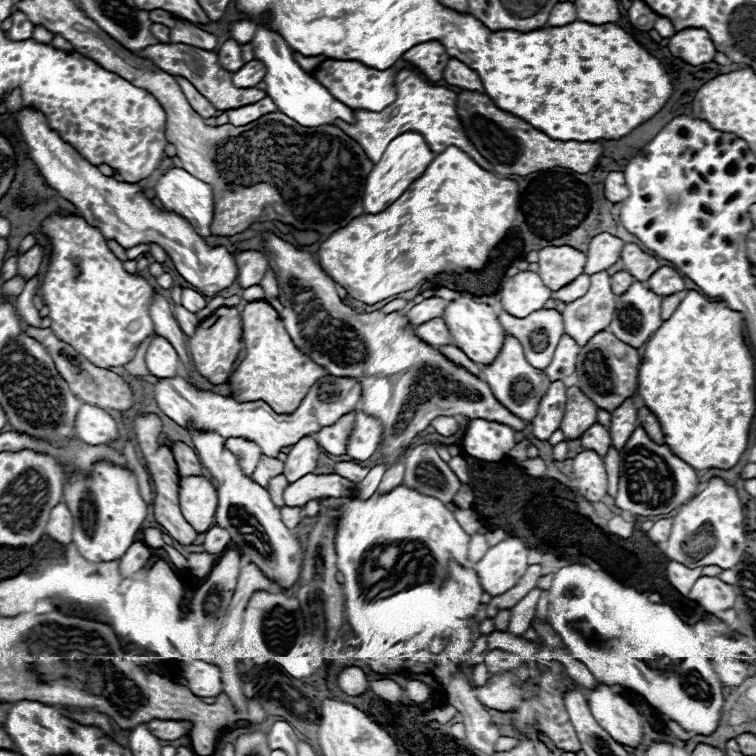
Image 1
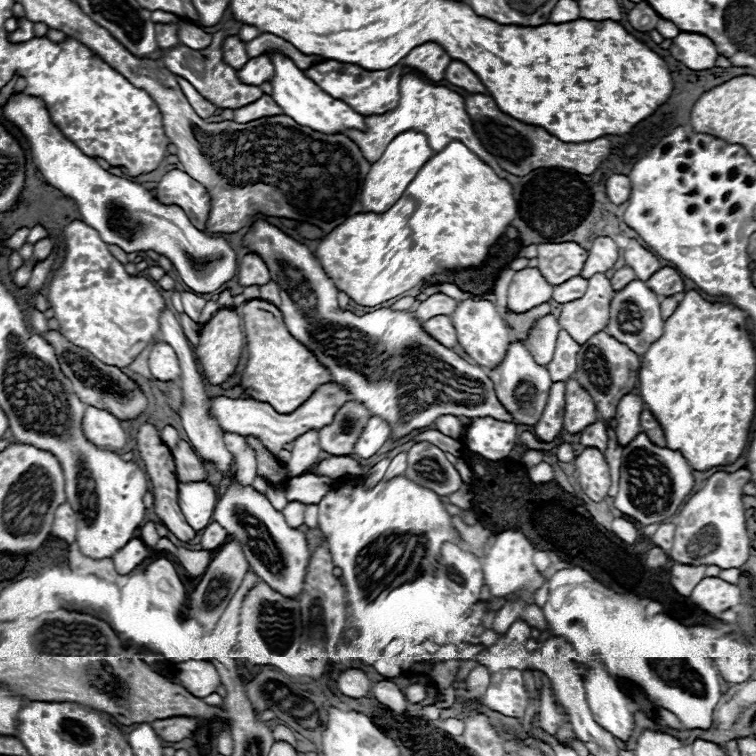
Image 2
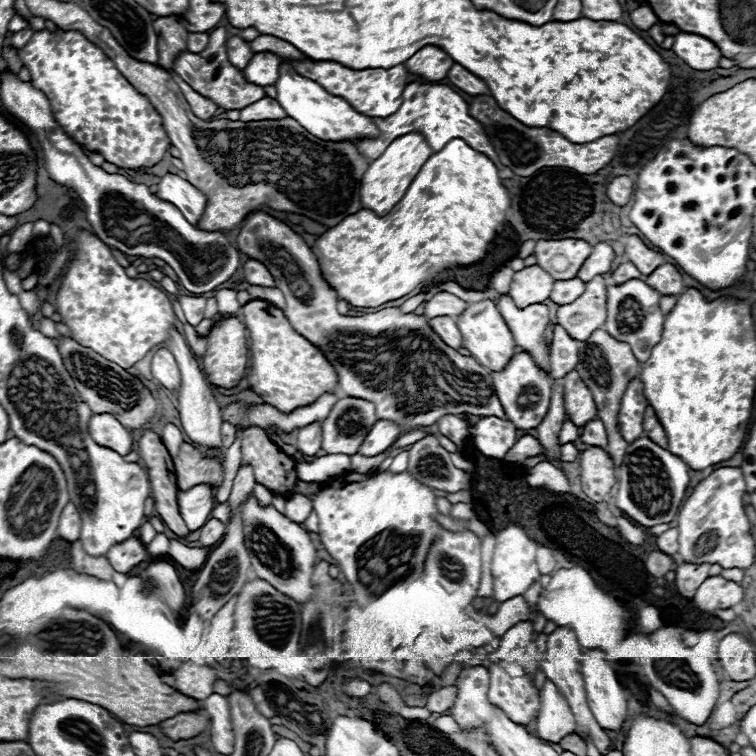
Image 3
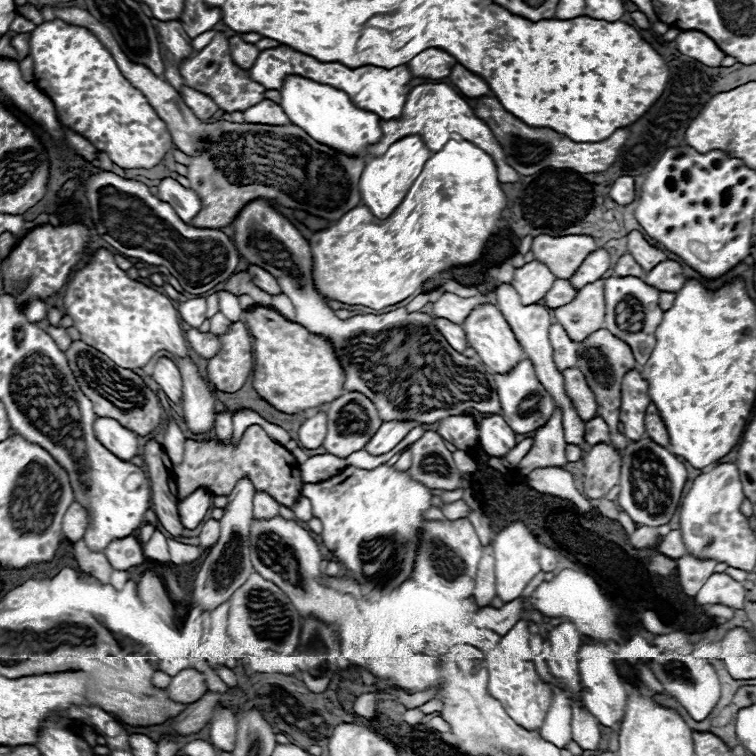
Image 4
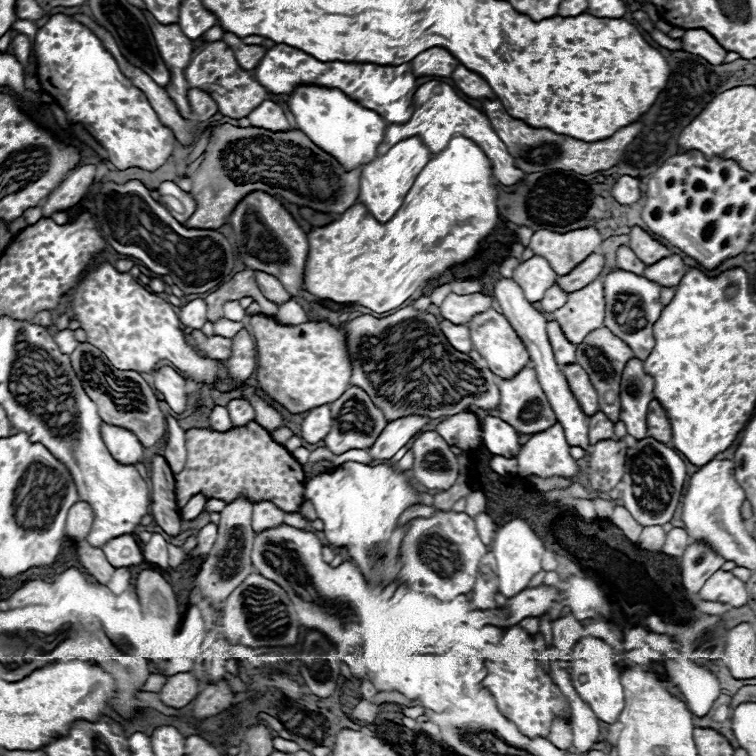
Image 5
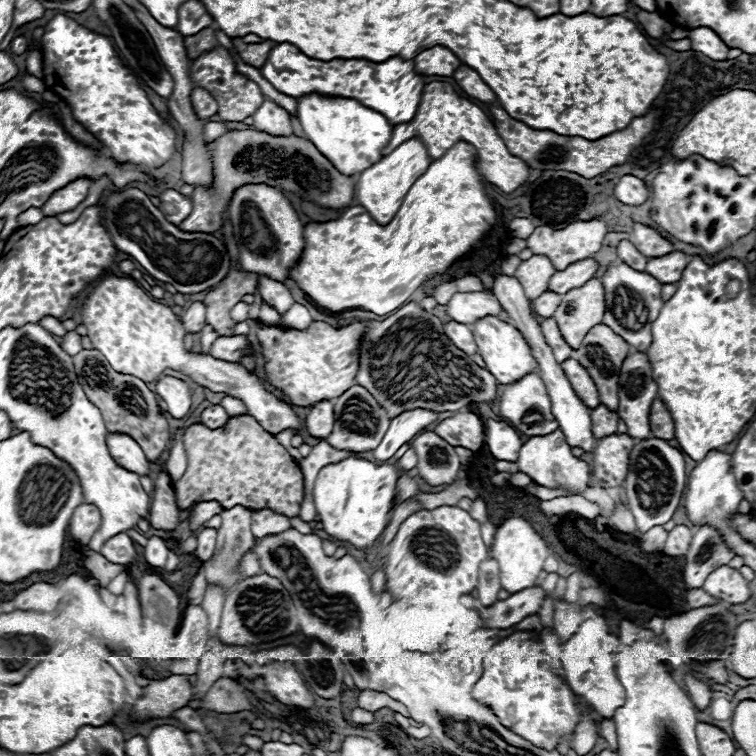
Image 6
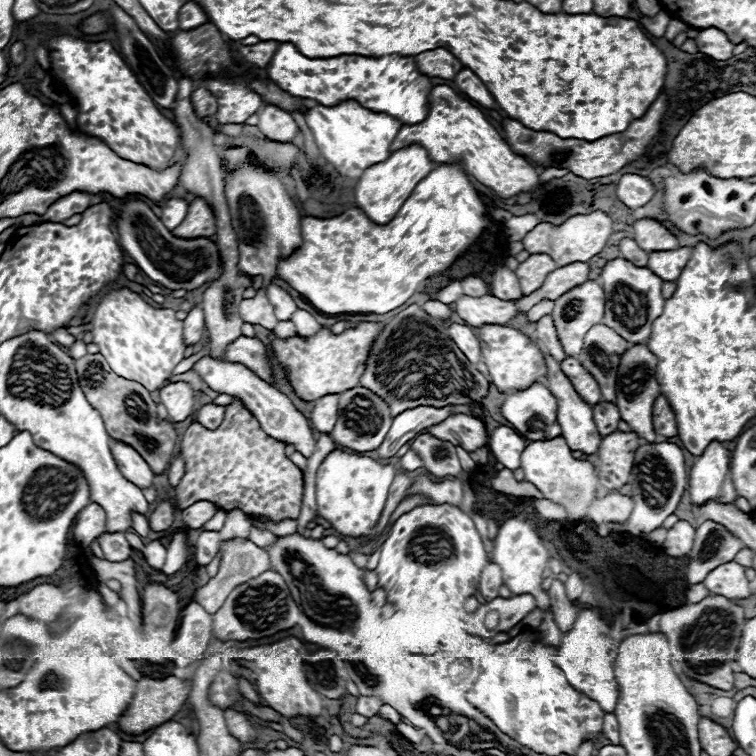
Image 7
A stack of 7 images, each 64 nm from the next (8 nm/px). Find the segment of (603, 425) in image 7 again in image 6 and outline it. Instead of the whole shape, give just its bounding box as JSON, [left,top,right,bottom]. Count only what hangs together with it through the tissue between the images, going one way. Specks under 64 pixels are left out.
[592,404,620,438]

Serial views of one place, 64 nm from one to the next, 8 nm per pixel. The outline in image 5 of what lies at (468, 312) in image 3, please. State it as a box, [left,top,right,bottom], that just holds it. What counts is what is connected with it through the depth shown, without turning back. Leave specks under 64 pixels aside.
[466,308,532,380]

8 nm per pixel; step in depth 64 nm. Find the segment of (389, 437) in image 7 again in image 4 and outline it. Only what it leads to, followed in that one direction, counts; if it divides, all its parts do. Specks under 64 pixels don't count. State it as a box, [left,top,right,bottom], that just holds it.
[364,420,418,456]

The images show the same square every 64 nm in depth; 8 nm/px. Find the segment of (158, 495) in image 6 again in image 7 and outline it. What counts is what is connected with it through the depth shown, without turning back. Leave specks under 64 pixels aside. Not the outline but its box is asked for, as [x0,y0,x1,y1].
[150,502,174,532]

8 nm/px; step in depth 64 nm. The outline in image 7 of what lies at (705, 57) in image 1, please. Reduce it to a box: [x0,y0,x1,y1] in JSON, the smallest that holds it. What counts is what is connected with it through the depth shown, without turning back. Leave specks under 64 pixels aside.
[696,28,734,58]

